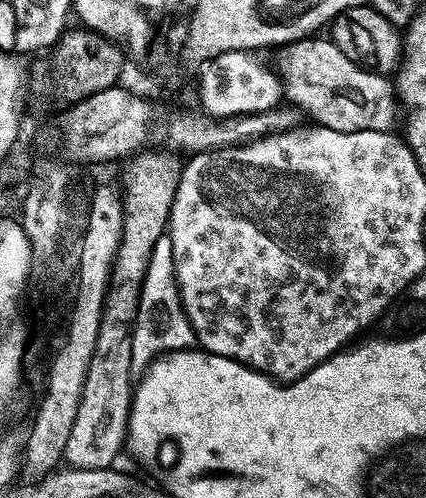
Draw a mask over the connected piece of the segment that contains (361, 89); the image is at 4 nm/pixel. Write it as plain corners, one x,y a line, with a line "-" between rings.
324,37
290,43
279,51
274,65
285,100
301,112
308,112
315,124
345,133
360,130
389,132
393,128
398,101
391,80
348,59
333,40

